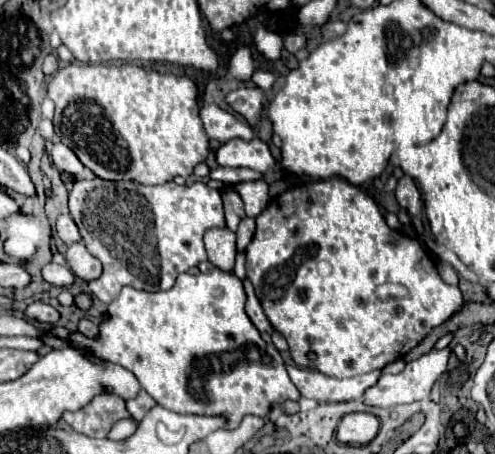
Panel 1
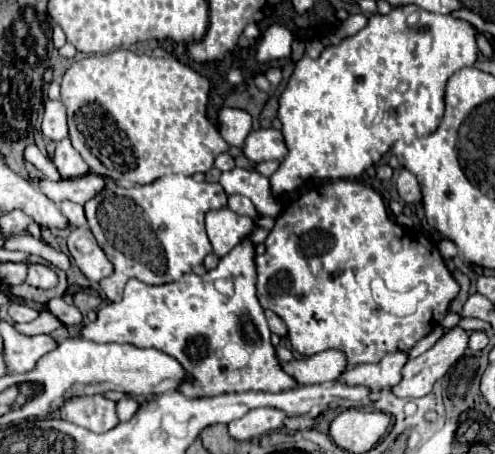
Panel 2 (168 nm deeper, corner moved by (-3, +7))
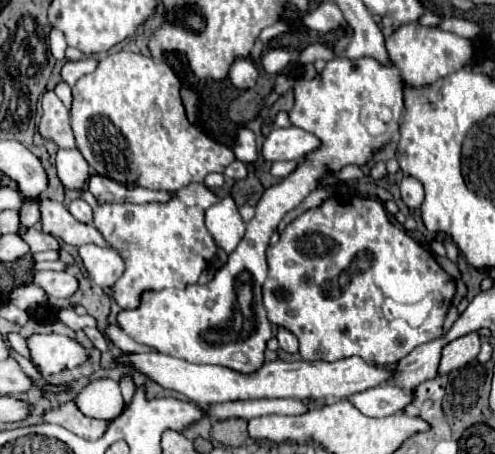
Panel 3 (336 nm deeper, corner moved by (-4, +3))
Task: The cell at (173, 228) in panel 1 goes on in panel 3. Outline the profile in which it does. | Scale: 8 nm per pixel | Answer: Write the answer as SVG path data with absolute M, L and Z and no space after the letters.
M187 184L187 192L175 194L167 202L149 202L149 204L103 204L93 210L93 224L103 234L103 238L111 244L113 250L123 258L125 272L113 284L113 300L121 308L135 308L135 300L143 290L163 290L163 288L185 288L187 284L195 284L199 274L207 268L211 258L217 252L217 246L205 228L203 216L205 210L217 204L219 198L205 184Z

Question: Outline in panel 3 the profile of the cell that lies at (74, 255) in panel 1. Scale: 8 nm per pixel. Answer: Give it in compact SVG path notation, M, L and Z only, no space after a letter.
M83 244L79 246L79 256L83 260L83 266L89 278L101 288L111 288L125 270L121 256L113 248L101 248L97 244Z

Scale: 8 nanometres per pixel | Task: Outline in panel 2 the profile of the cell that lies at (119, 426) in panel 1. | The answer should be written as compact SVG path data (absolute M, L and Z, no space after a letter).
M126 396L124 400L118 400L116 402L116 414L118 418L124 422L124 420L130 420L138 410L138 400L132 398L132 396Z

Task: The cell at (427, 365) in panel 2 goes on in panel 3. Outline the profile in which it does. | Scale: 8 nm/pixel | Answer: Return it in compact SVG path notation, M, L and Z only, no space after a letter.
M465 334L453 342L449 342L443 350L441 350L441 362L439 362L439 376L449 374L455 368L465 366L467 362L471 362L477 354L479 354L479 334Z

